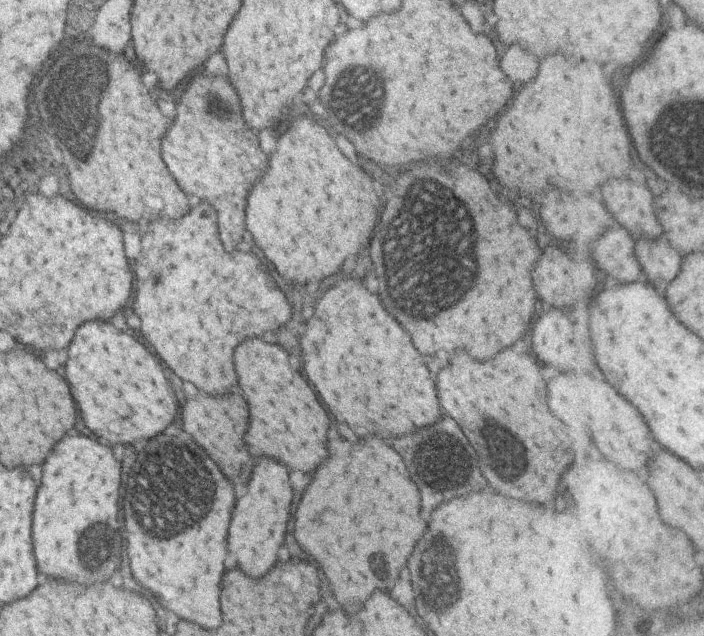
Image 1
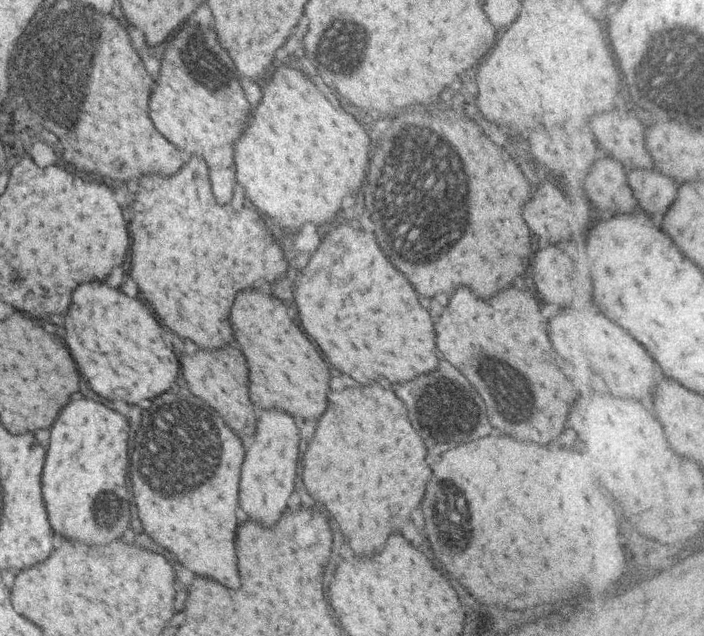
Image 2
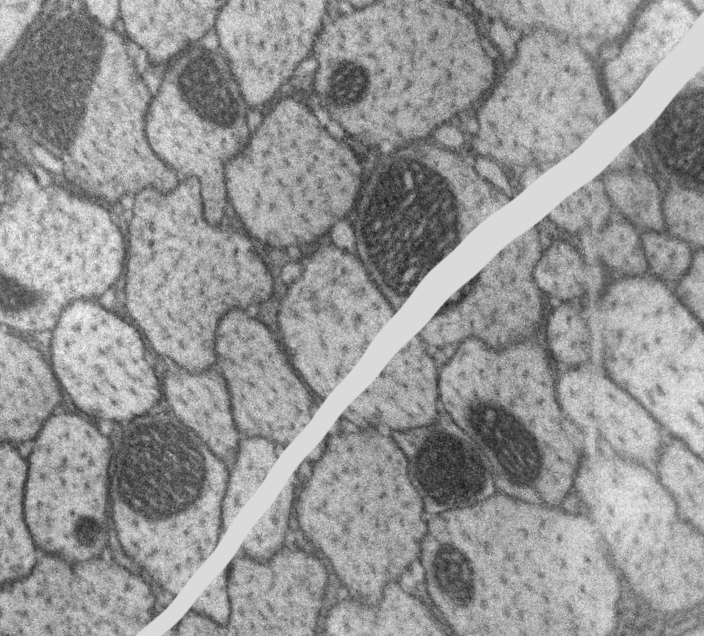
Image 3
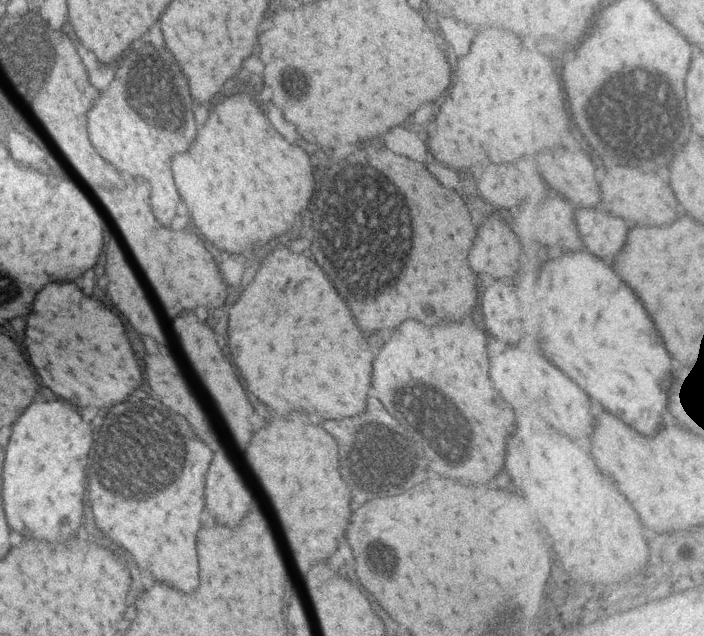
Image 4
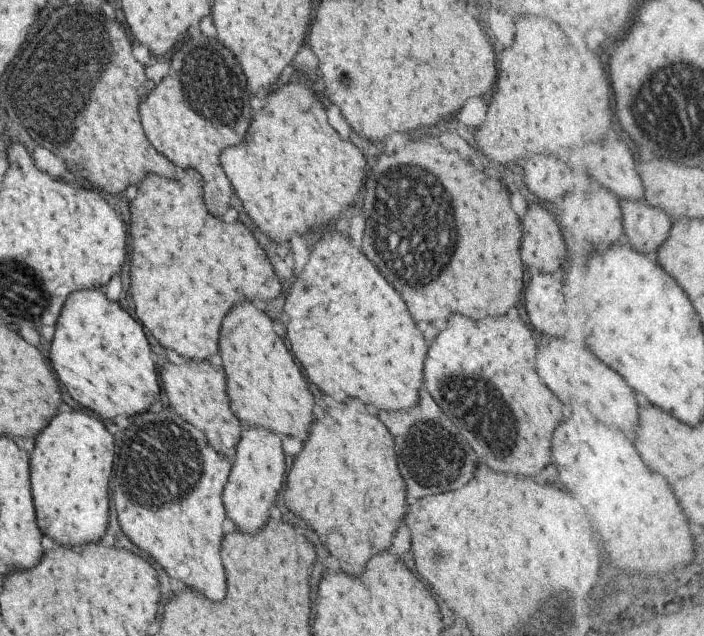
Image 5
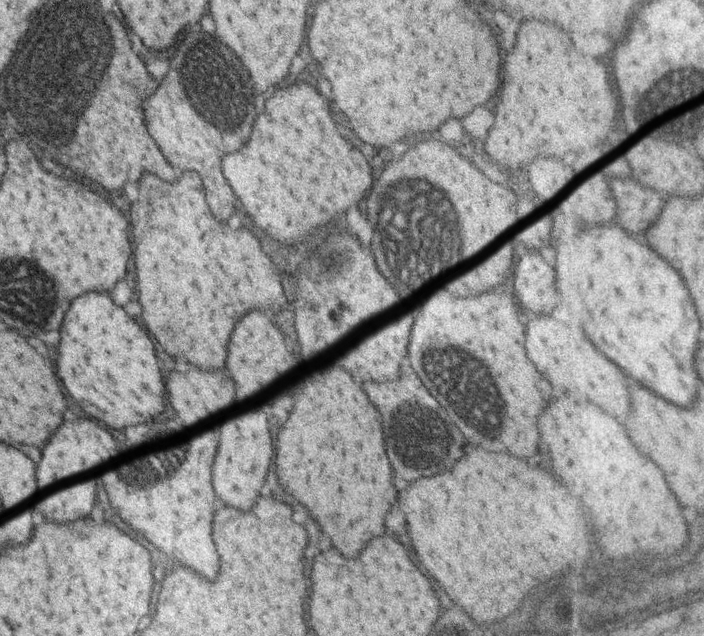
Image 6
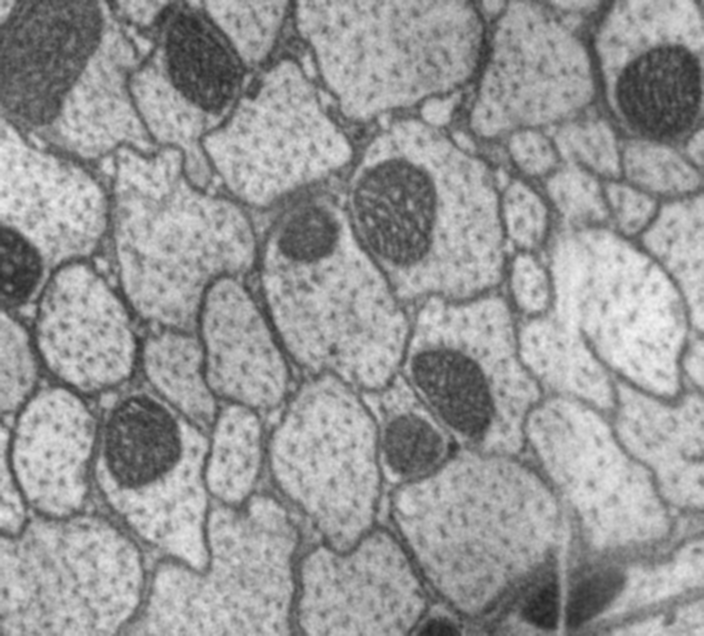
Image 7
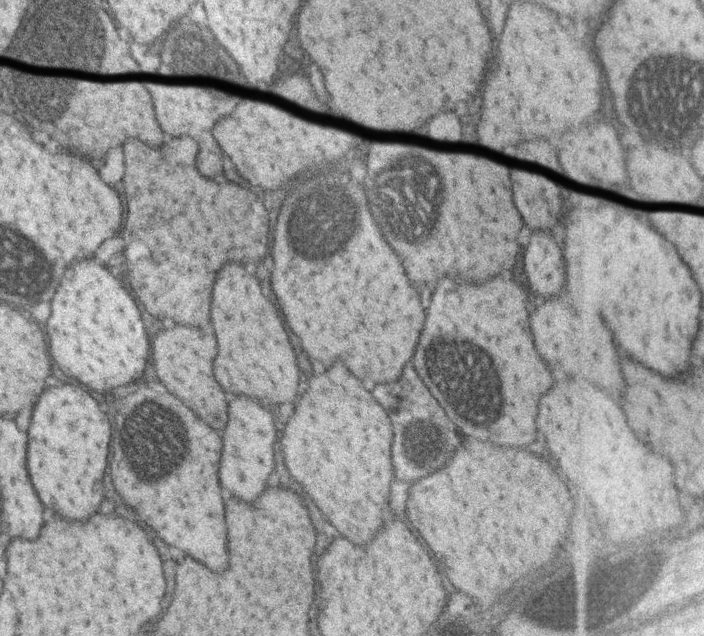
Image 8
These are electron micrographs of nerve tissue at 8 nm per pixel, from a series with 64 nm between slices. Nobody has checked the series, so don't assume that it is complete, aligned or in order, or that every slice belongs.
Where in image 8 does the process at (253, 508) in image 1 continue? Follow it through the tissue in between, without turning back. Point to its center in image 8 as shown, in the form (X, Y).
(248, 440)

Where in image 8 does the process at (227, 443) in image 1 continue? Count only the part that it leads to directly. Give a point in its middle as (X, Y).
(182, 358)

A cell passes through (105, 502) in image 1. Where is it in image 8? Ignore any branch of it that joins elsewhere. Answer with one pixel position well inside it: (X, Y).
(68, 441)

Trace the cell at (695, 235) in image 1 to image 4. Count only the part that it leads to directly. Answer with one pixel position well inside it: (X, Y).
(639, 197)

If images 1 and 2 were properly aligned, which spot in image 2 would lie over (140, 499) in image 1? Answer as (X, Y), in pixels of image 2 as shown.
(150, 465)

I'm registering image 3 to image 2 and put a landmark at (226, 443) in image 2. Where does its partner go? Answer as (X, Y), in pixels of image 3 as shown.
(210, 475)

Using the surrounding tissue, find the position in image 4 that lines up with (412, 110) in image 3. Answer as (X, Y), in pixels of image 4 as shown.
(366, 116)

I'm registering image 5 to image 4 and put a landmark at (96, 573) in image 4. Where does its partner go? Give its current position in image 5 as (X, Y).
(125, 588)

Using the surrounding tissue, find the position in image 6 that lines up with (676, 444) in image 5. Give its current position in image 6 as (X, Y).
(672, 437)

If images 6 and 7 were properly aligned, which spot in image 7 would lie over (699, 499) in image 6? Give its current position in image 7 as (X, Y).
(686, 503)

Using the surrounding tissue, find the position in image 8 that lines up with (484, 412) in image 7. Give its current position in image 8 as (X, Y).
(500, 408)

